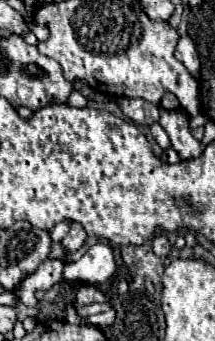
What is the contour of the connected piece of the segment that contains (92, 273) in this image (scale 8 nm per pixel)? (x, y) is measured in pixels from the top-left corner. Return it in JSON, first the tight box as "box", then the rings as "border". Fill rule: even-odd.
{"box":[63,242,115,284],"border":[[[95,242],[87,252],[73,264],[65,264],[63,278],[85,284],[101,284],[115,274],[113,250],[107,242]]]}

